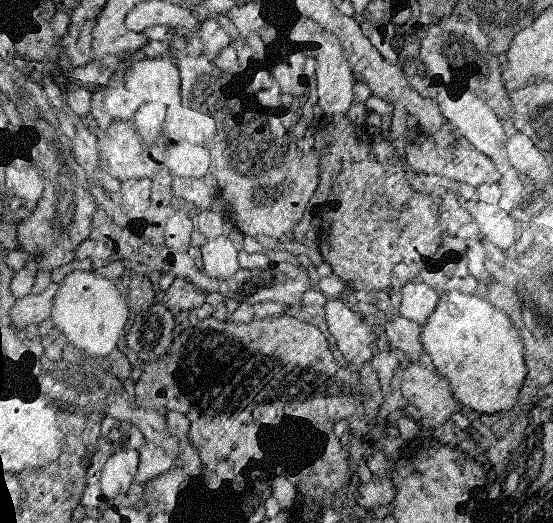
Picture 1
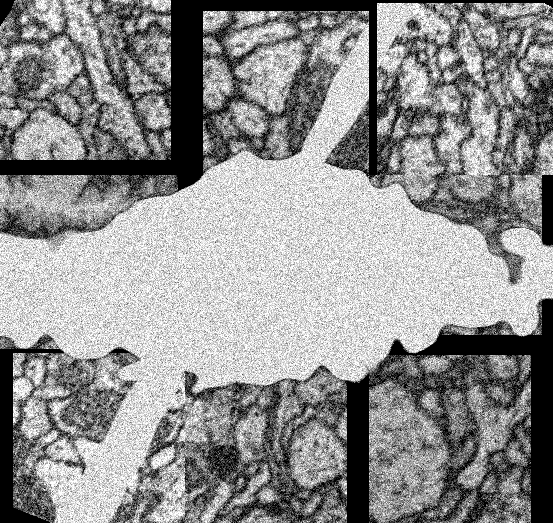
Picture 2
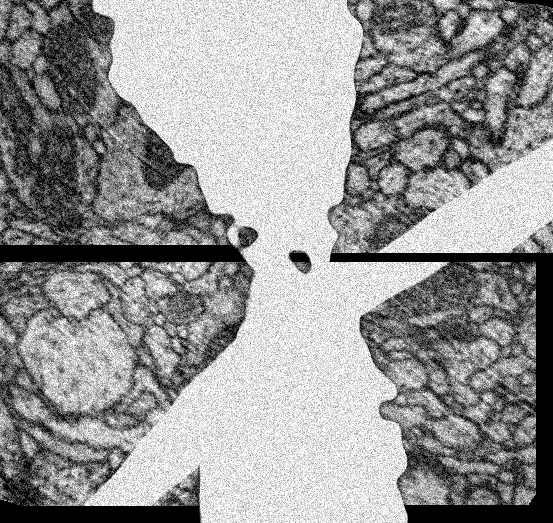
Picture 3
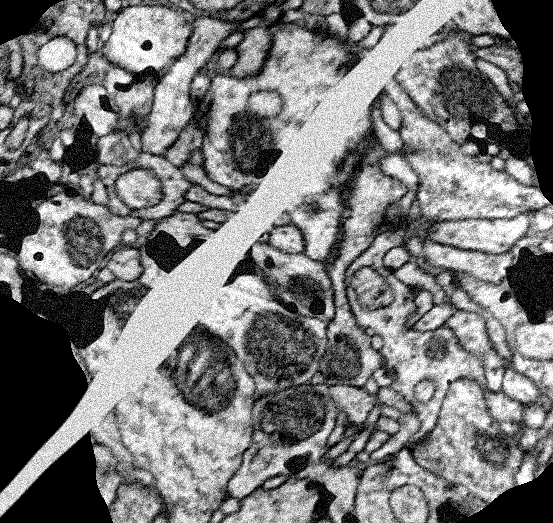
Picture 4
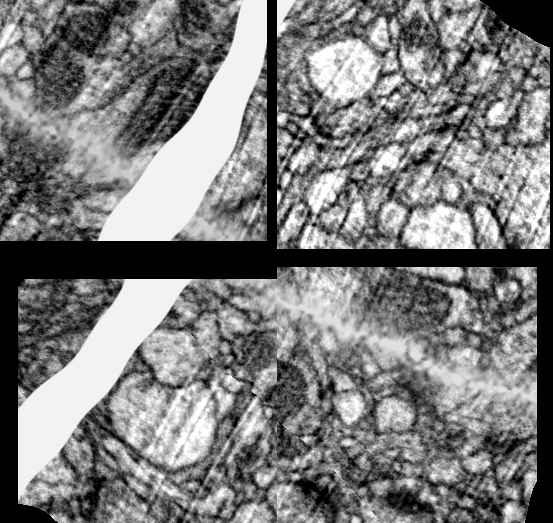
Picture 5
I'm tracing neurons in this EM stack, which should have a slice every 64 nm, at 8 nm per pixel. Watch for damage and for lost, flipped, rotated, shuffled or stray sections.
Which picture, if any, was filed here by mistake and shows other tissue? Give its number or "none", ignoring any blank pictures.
4

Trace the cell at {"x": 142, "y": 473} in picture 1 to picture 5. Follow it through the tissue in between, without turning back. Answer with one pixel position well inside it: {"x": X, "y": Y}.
{"x": 154, "y": 20}

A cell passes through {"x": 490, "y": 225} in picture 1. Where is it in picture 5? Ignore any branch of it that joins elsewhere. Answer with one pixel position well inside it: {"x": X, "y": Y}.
{"x": 254, "y": 519}

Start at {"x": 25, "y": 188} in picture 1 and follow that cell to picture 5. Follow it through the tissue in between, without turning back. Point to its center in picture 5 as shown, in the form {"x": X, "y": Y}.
{"x": 477, "y": 75}

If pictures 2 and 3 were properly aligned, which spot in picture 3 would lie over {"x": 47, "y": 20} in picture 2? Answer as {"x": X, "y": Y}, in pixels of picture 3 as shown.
{"x": 468, "y": 27}

